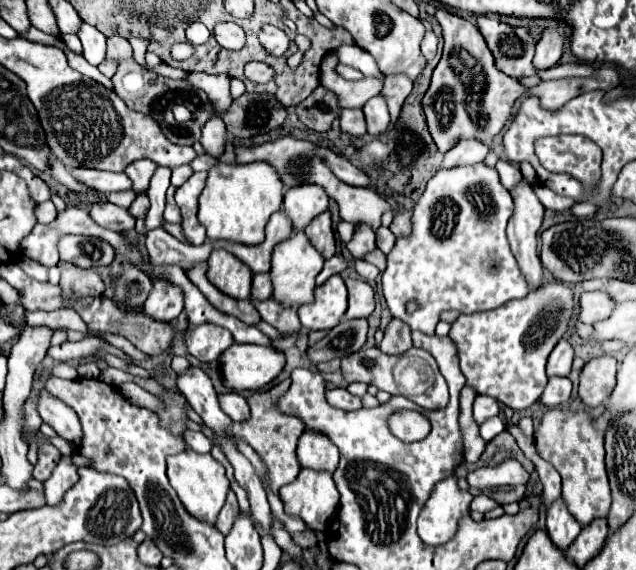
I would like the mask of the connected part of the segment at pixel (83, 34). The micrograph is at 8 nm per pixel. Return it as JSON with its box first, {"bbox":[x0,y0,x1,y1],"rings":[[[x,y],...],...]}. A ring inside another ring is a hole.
{"bbox":[78,23,108,65],"rings":[[[88,23],[82,25],[78,37],[80,37],[82,47],[84,47],[84,59],[90,65],[100,65],[106,59],[106,41],[108,41],[108,37],[104,33],[100,33],[98,29],[90,27]]]}

